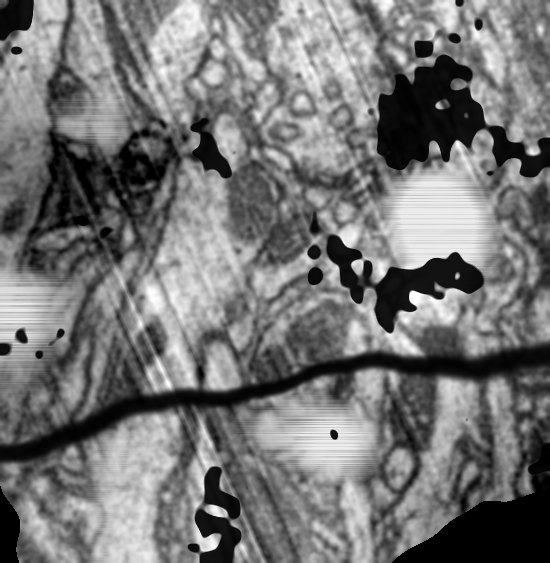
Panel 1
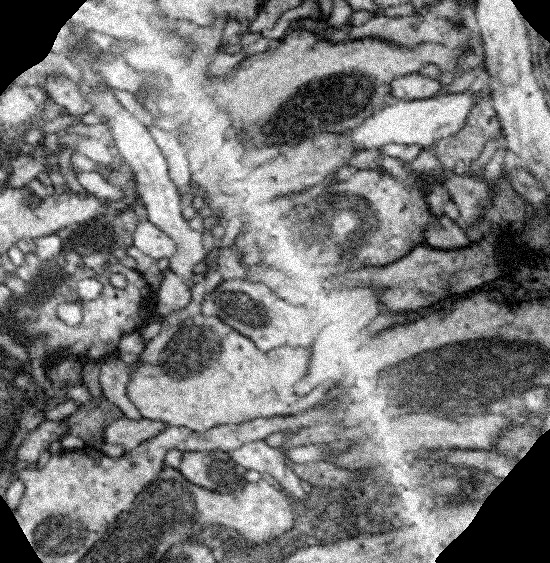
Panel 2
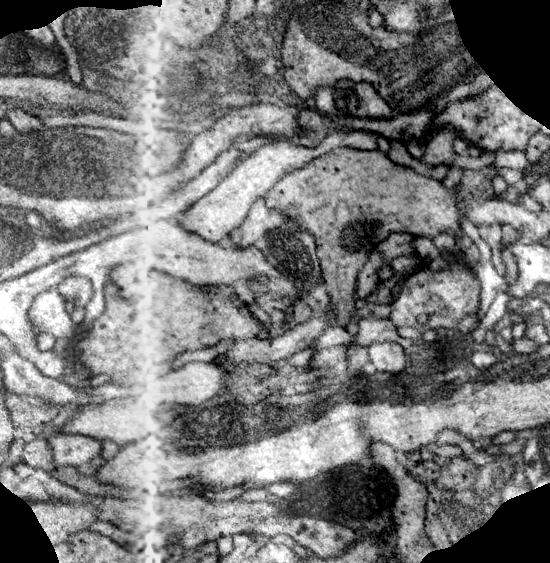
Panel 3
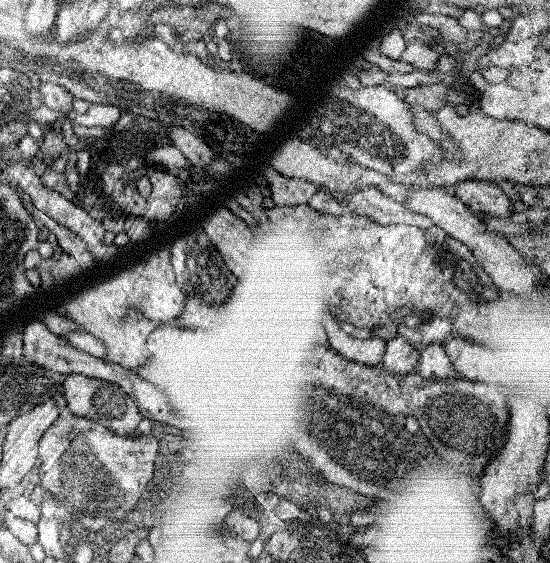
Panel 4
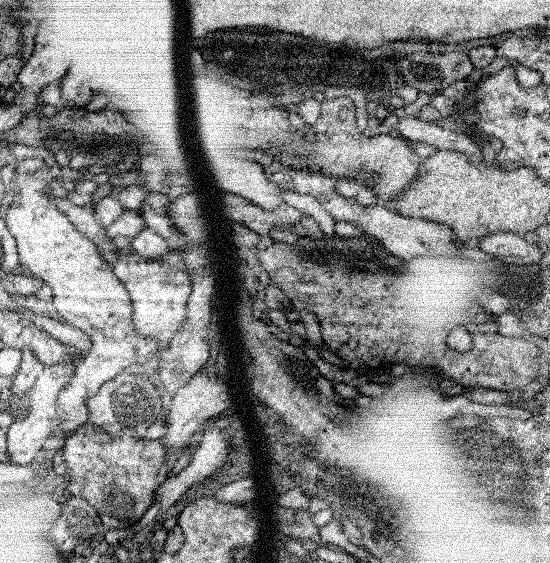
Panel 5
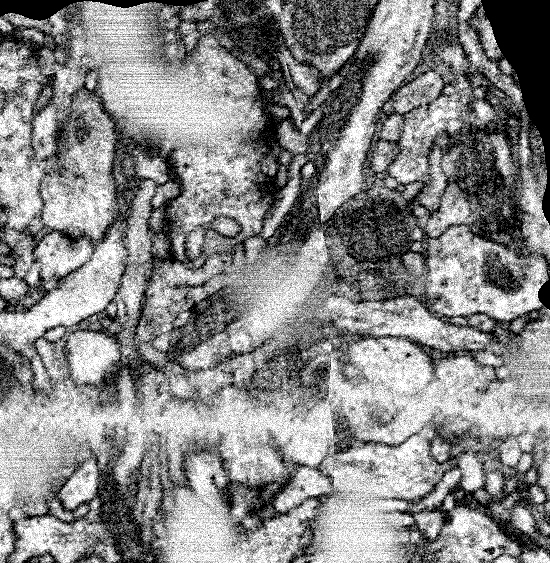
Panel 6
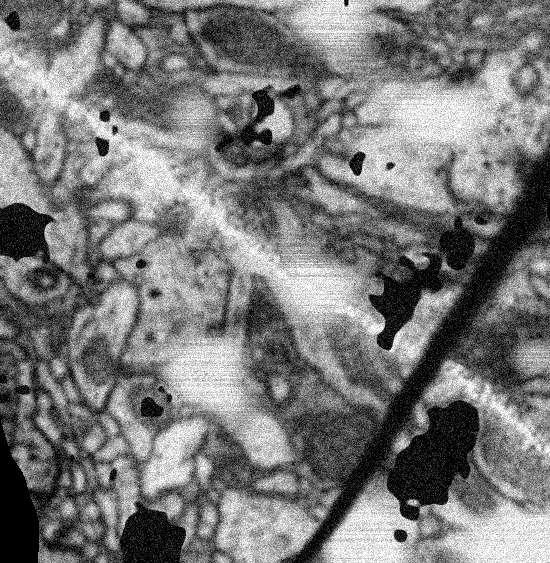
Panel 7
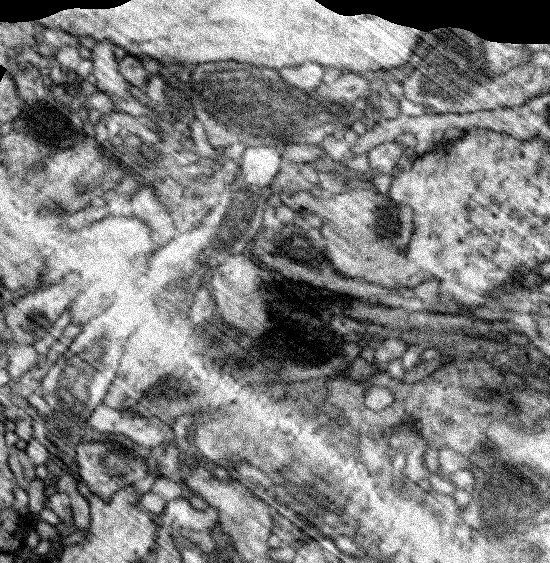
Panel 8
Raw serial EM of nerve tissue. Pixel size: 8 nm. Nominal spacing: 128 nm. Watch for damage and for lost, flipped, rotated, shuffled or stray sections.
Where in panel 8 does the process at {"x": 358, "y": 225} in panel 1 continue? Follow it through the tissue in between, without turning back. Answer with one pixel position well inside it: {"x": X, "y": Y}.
{"x": 109, "y": 79}

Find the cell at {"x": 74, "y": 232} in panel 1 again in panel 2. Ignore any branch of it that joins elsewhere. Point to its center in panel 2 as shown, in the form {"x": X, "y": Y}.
{"x": 260, "y": 456}

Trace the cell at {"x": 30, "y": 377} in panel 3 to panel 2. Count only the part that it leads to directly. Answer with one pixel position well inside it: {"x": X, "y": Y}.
{"x": 525, "y": 182}

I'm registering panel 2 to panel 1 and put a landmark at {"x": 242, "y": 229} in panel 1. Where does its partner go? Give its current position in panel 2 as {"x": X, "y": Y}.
{"x": 230, "y": 347}

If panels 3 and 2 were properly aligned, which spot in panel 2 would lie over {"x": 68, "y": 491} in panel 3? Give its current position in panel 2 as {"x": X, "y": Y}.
{"x": 422, "y": 47}

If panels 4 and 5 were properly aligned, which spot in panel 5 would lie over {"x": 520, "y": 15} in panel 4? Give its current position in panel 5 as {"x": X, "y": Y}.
{"x": 540, "y": 49}

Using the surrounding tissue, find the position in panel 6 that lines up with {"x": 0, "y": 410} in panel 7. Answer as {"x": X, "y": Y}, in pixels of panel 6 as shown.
{"x": 429, "y": 555}

